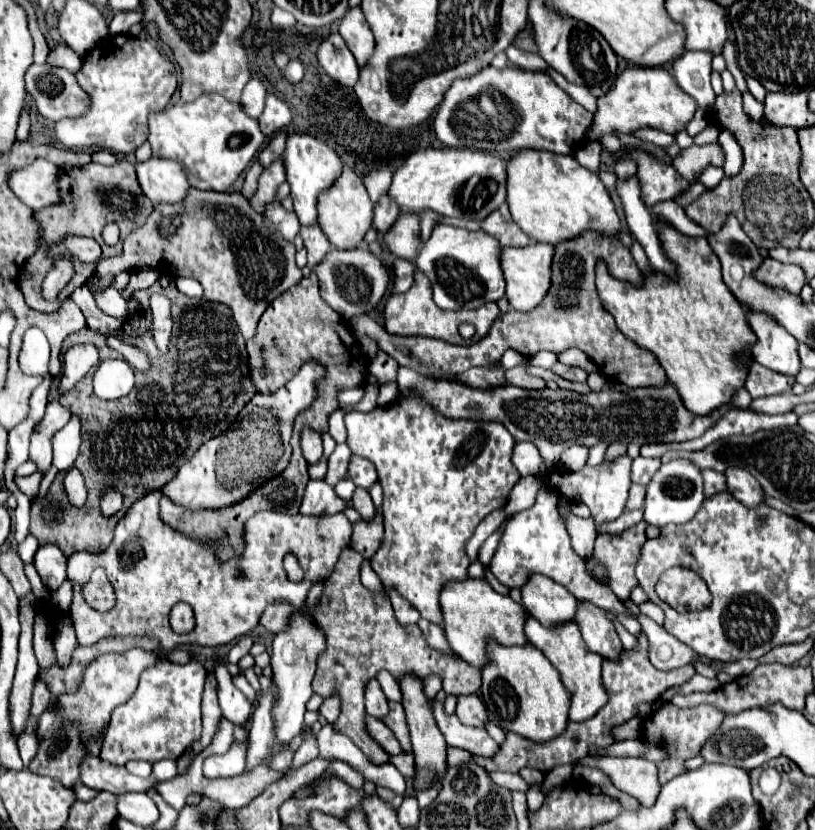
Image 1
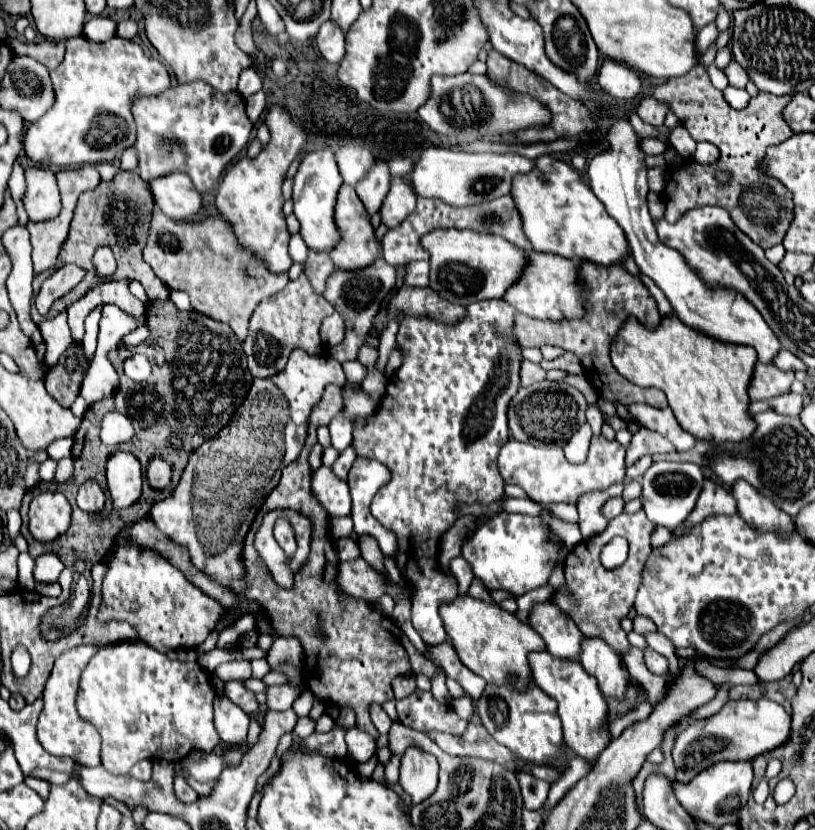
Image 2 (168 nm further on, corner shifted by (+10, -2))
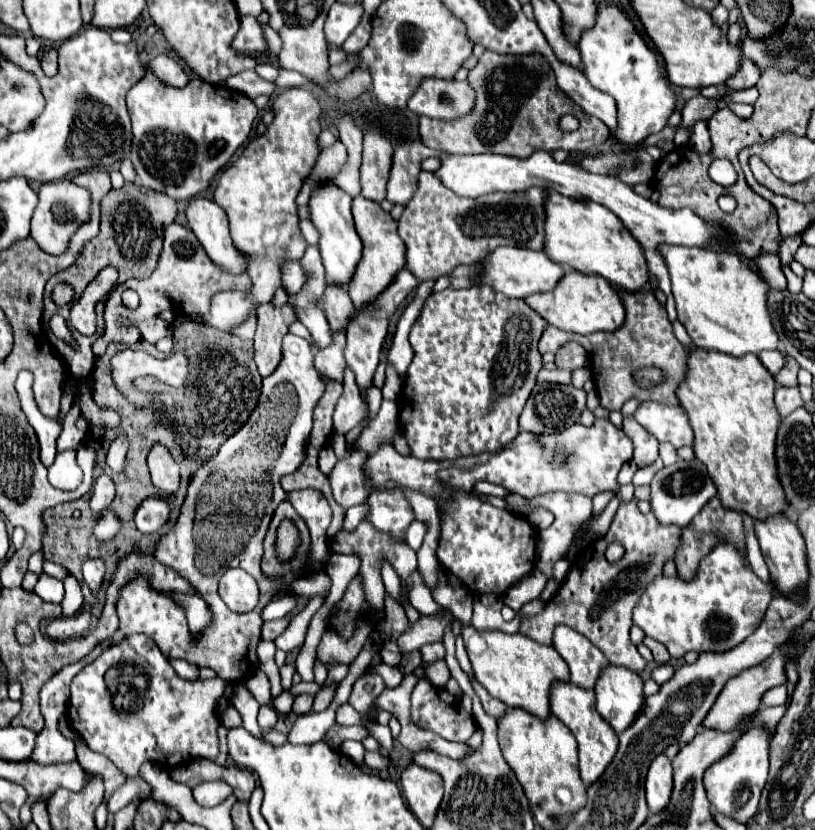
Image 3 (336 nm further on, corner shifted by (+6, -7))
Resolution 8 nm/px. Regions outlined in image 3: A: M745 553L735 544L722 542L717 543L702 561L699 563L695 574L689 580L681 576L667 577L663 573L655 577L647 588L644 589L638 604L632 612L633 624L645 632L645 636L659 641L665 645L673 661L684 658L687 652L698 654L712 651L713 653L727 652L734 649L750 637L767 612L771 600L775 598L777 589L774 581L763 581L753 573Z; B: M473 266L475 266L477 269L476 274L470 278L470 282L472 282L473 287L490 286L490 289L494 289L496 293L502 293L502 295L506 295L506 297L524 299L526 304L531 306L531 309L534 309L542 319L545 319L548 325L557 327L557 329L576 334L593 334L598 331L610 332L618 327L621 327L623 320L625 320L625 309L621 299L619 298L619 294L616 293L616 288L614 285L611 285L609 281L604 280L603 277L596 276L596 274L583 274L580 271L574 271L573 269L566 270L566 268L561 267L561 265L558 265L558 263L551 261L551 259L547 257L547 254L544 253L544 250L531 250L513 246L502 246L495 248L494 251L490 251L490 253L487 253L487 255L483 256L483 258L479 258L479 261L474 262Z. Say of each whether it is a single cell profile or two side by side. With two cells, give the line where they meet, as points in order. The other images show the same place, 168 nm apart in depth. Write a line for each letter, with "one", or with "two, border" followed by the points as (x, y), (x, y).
A: one
B: two, border (566, 270), (552, 288), (546, 291), (534, 292), (523, 298)

